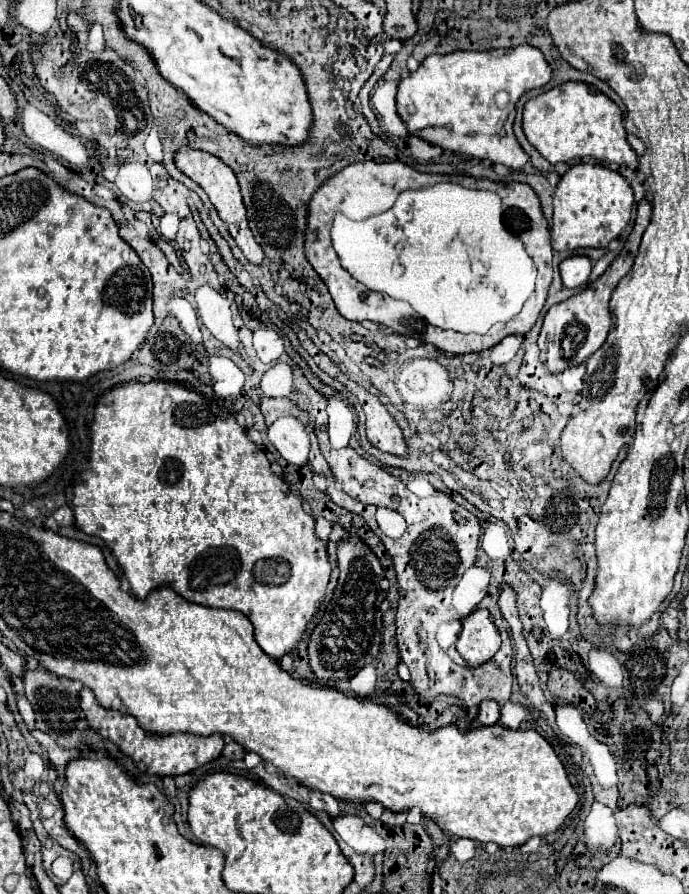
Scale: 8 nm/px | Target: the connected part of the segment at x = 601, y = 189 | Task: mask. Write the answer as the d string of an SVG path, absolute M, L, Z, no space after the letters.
M573 165L561 177L553 195L553 249L575 251L579 247L607 247L629 223L633 201L631 185L617 171L603 165Z

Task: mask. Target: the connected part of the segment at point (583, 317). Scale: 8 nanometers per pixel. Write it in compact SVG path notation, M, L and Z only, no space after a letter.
M641 201L637 207L637 219L635 219L635 227L623 247L623 251L619 253L619 257L609 265L609 269L591 285L587 285L579 295L569 297L567 301L561 301L557 305L553 305L543 321L541 333L539 333L539 349L545 355L545 365L551 373L561 373L569 367L581 365L585 363L595 349L599 349L609 333L611 327L611 315L609 315L609 297L611 291L617 287L617 283L621 281L621 277L625 277L629 273L629 269L633 267L635 255L639 251L639 243L641 243L641 235L645 233L647 225L651 219L651 205L649 201Z

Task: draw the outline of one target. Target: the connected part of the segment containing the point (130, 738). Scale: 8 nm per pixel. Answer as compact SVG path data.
M83 687L79 695L81 695L81 707L89 721L89 727L95 733L99 733L103 739L109 739L111 743L115 743L123 755L131 757L141 773L159 775L159 777L185 775L205 763L217 759L223 751L225 743L223 743L221 735L211 735L211 737L199 737L199 735L191 735L191 733L187 733L187 735L151 735L151 733L143 731L133 717L127 717L123 713L101 707L95 701L95 695L87 687Z

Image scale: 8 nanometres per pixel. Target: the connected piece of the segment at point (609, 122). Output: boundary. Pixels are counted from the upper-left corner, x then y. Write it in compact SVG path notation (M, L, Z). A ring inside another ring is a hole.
M567 81L527 101L523 111L523 131L529 143L549 163L599 157L601 161L625 165L629 169L639 167L637 155L625 137L627 133L623 129L623 113L619 105L615 105L605 93L589 83Z

